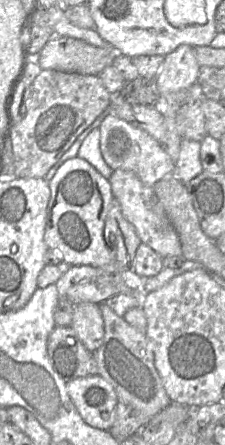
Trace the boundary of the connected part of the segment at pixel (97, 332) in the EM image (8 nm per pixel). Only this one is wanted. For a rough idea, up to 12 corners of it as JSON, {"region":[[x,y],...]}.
{"region":[[74,304],[71,328],[88,350],[105,333],[100,305]]}

